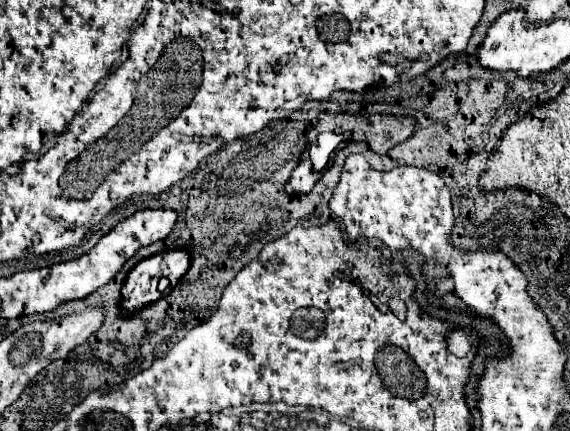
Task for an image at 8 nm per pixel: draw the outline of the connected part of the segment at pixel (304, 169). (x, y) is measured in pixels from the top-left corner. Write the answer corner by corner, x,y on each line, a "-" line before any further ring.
307,150
307,152
301,156
299,166
293,170
291,180
287,182
287,192
289,192
289,194
309,192
319,178
321,178
321,172
315,172
315,170
313,170
313,164
311,164
311,158
309,158
309,150

